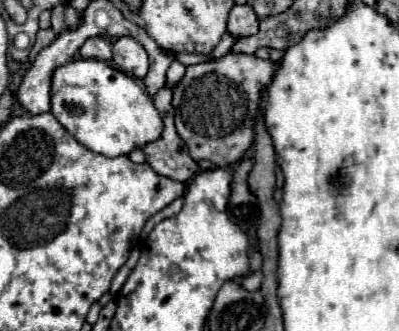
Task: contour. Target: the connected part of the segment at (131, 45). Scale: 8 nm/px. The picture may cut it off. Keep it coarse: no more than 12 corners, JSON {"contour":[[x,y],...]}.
{"contour":[[125,35],[113,43],[113,63],[143,79],[149,67],[145,47]]}

